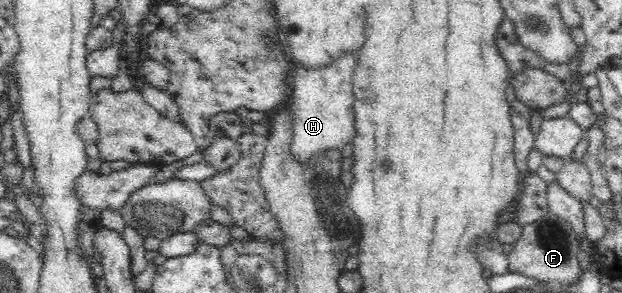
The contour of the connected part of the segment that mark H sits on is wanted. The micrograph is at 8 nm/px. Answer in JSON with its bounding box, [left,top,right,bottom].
[290,54,356,162]

